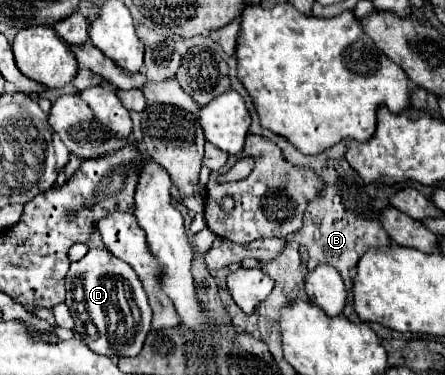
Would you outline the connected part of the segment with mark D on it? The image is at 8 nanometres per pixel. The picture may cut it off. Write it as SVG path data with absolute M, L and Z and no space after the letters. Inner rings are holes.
M93 248L71 264L65 284L65 304L73 314L75 330L93 352L109 358L135 356L141 352L145 336L151 330L151 308L147 294L129 264L115 258L107 248ZM119 328L123 330L123 340L119 340Z

